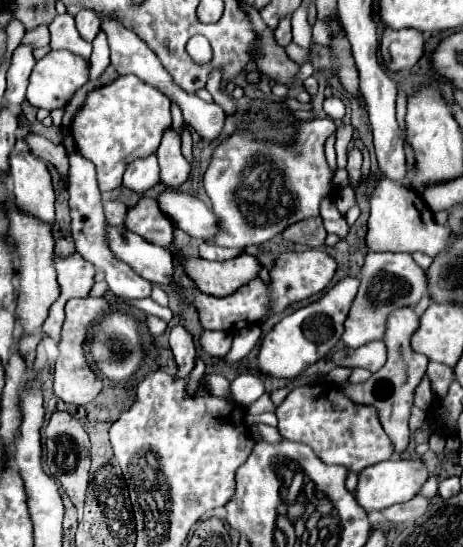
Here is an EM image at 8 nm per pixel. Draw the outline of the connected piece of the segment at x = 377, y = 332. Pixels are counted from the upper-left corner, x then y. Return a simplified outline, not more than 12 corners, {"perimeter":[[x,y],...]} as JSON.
{"perimeter":[[369,252],[341,336],[383,340],[391,310],[417,306],[425,270],[411,254]]}

